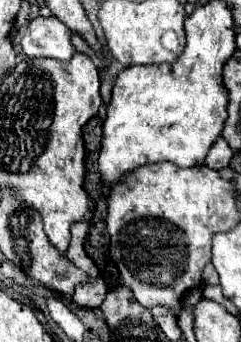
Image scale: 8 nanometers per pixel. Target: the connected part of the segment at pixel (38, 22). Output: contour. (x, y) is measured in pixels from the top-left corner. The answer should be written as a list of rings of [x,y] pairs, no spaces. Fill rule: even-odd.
[[[36,16],[34,20],[30,20],[26,30],[22,32],[20,44],[24,54],[30,58],[46,56],[46,58],[56,58],[66,62],[74,54],[70,36],[72,36],[70,28],[64,26],[58,18]]]

